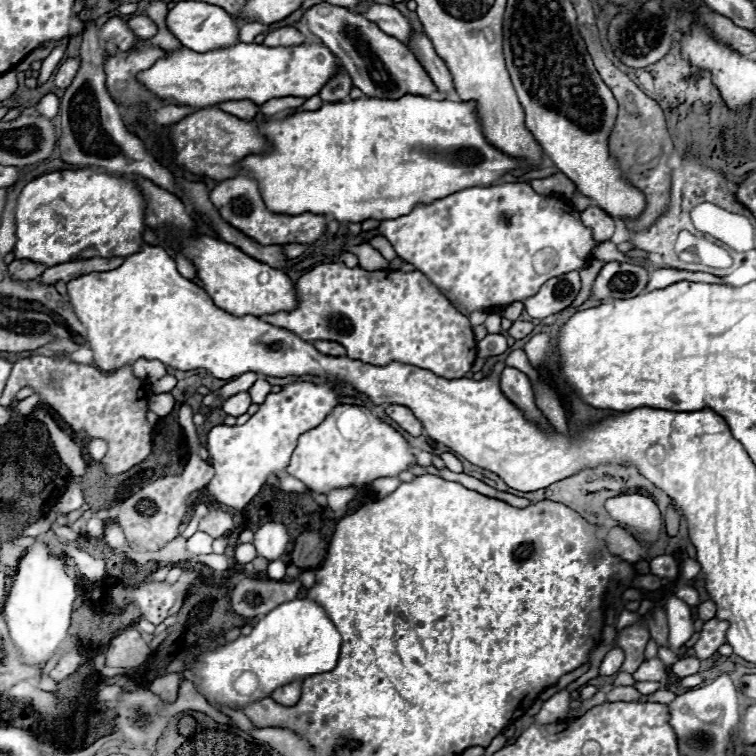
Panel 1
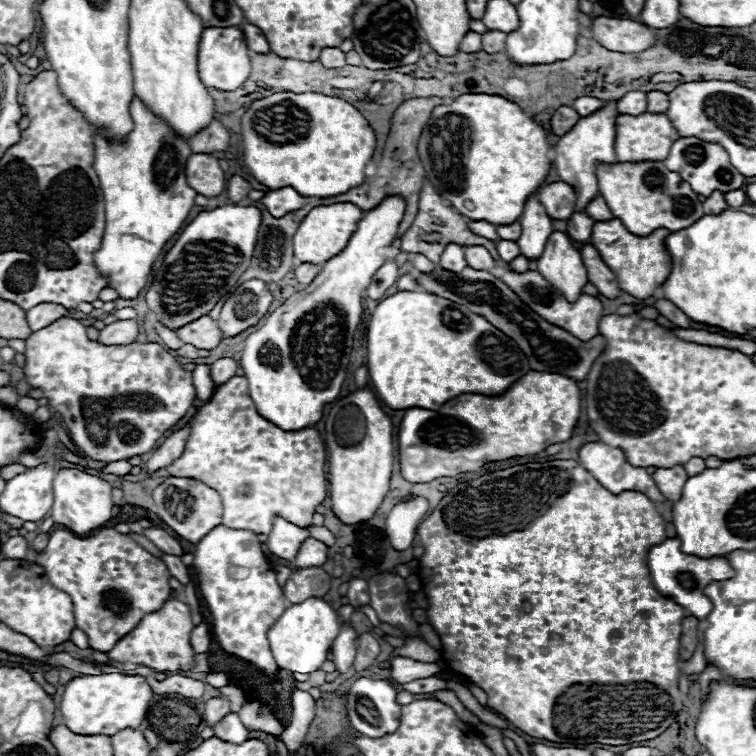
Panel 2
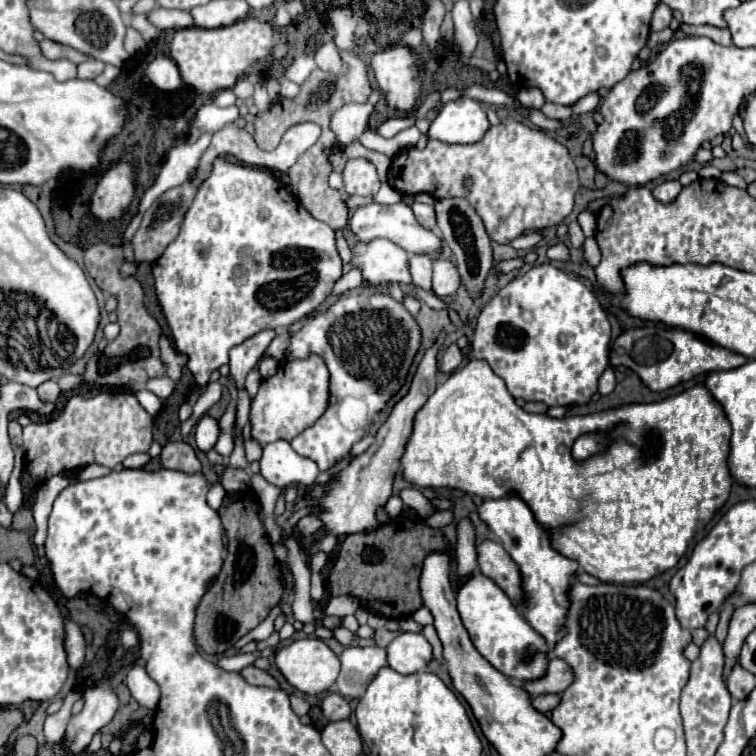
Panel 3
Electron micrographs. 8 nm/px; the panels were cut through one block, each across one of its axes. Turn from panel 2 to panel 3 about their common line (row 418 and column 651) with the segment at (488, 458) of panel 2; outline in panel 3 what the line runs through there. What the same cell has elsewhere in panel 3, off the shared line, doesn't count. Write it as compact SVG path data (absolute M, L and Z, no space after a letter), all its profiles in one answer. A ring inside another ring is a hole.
M470 360L462 370L456 370L450 374L450 378L444 384L438 384L436 392L428 398L428 402L422 406L422 410L414 418L414 432L406 444L406 452L402 456L402 474L404 478L418 486L418 488L456 488L466 494L476 494L484 500L492 498L506 498L510 494L524 498L528 508L532 510L536 522L550 532L550 546L580 564L584 572L590 576L600 578L602 582L614 582L614 584L634 584L634 582L646 582L654 578L656 574L672 568L678 564L678 560L686 554L688 542L694 538L694 534L704 528L714 512L728 500L730 486L732 486L732 476L728 470L728 452L730 452L730 422L722 410L722 406L712 398L710 390L704 384L696 384L676 396L668 396L660 402L650 402L650 404L624 404L618 408L610 408L598 414L588 414L588 416L568 416L568 418L552 418L548 414L530 414L522 406L516 404L512 394L506 390L504 382L500 376L496 376L486 360ZM584 434L608 434L610 436L610 446L594 454L586 460L574 460L572 458L572 444L576 438Z

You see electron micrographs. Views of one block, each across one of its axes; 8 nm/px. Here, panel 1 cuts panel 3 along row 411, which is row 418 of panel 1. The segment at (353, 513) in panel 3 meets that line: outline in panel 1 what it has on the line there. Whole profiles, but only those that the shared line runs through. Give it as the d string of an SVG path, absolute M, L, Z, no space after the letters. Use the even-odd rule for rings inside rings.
M390 404L390 406L386 406L386 414L396 424L400 424L408 434L412 434L412 436L420 436L422 434L422 424L420 424L420 420L414 416L414 412L410 408L398 406L398 404Z

